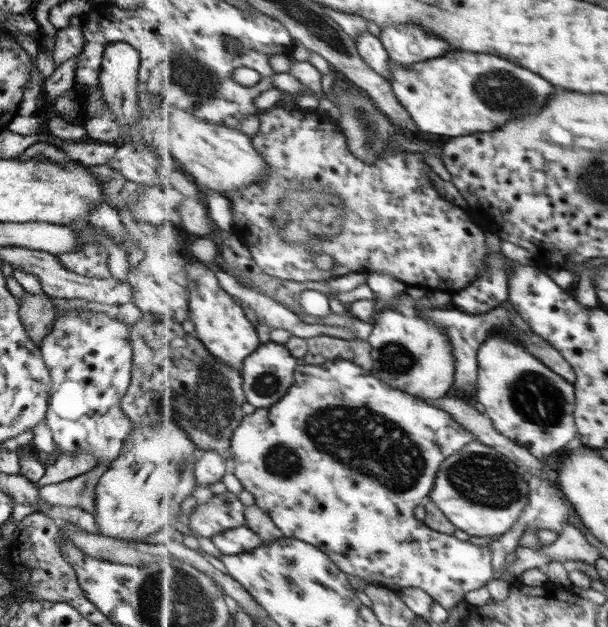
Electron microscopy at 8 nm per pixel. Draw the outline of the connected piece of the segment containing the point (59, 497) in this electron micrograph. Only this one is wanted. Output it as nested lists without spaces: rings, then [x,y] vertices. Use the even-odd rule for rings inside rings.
[[[96,464],[87,473],[38,488],[38,498],[49,505],[75,506],[94,516],[93,490],[107,465]]]

